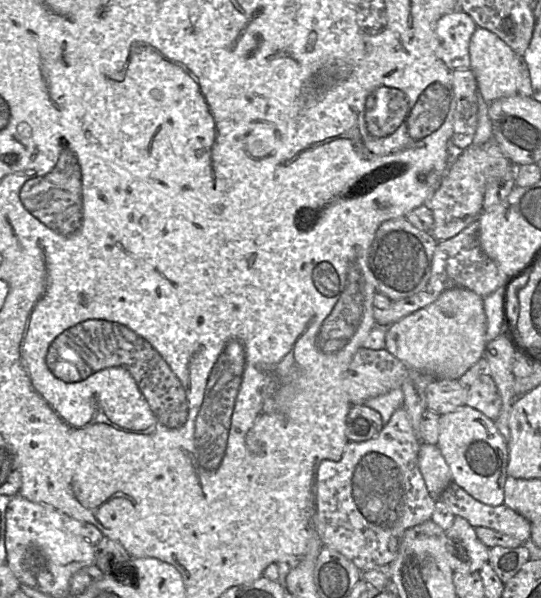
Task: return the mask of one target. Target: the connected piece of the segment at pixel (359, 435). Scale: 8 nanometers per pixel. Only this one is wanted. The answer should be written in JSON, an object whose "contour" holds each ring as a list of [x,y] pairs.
{"contour":[[[352,404],[346,416],[348,441],[362,442],[376,437],[383,428],[379,412],[365,404]]]}

